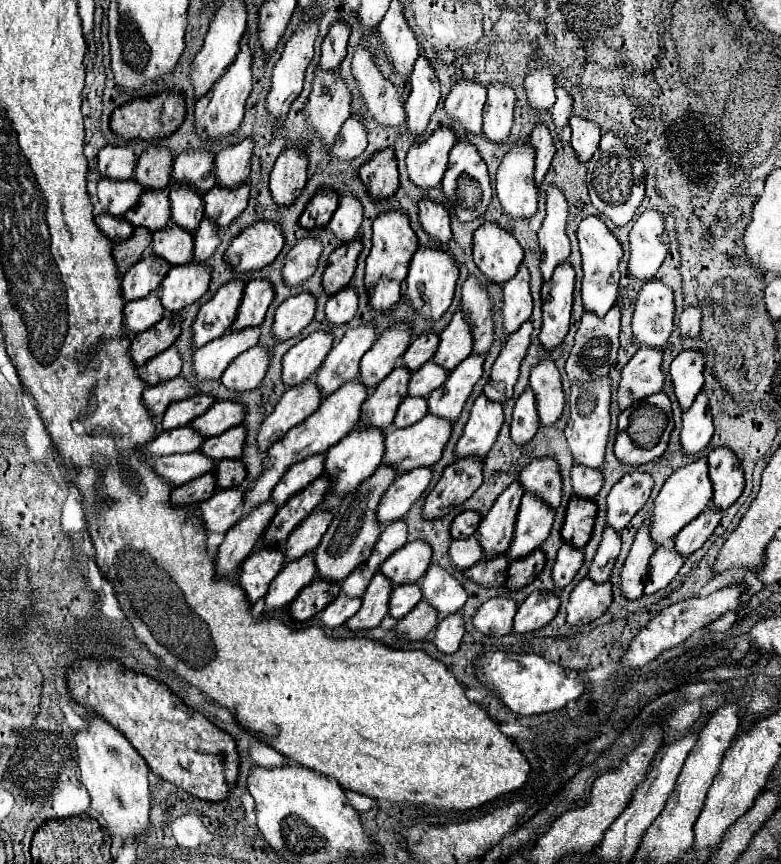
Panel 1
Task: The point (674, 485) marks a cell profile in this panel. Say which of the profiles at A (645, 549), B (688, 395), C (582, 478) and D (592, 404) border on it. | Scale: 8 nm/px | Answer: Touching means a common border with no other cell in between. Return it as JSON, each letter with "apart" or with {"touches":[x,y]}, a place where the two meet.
{"A":{"touches":[649,532]},"B":"apart","C":"apart","D":"apart"}

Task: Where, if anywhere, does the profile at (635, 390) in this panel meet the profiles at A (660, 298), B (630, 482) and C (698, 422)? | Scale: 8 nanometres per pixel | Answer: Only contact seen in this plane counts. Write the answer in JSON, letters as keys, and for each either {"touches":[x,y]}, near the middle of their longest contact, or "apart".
{"A":{"touches":[651,346]},"B":"apart","C":"apart"}

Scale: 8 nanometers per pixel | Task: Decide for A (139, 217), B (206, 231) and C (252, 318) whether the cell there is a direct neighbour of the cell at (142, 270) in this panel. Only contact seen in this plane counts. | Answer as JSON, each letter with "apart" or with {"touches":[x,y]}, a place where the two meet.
{"A":"apart","B":"apart","C":"apart"}

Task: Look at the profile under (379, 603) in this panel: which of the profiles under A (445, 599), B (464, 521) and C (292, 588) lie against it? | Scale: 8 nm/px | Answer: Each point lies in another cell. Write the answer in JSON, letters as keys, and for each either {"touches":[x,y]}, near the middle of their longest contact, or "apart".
{"A":"apart","B":"apart","C":"apart"}

